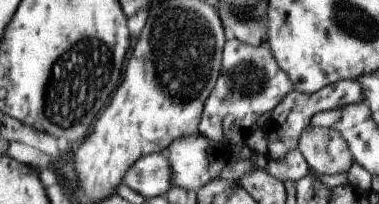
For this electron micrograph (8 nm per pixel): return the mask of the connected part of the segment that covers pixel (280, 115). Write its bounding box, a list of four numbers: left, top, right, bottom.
[260,79,363,159]

